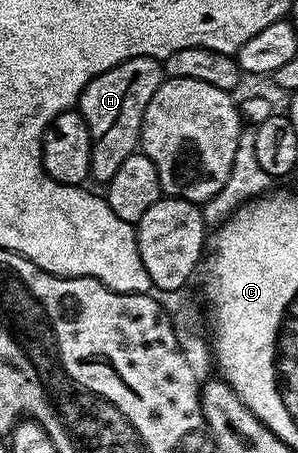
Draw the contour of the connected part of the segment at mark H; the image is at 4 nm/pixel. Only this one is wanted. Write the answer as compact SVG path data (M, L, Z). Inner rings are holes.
M135 56L131 60L123 60L123 64L95 76L95 80L91 80L91 84L87 84L87 88L83 88L79 109L91 132L91 168L89 173L92 181L108 184L111 176L115 176L116 170L119 169L119 164L123 164L123 160L127 160L127 156L131 156L138 149L141 141L141 125L143 124L143 116L147 112L147 104L151 104L151 96L155 96L155 92L159 92L161 83L165 79L162 59L151 56Z

